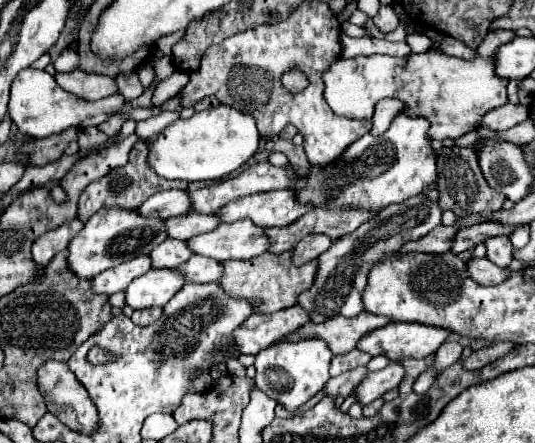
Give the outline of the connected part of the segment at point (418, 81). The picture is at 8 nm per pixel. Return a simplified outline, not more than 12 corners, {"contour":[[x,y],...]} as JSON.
{"contour":[[488,32],[472,60],[434,48],[338,58],[324,72],[336,114],[378,100],[430,122],[432,140],[476,130],[508,102]]}

